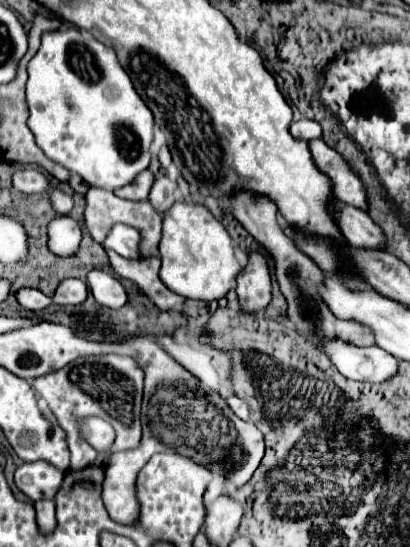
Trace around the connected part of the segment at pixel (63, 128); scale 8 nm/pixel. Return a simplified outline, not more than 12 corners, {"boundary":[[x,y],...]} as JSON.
{"boundary":[[89,31],[41,37],[29,129],[115,191],[151,161],[153,113]]}

